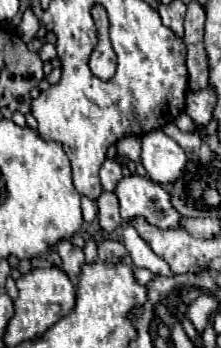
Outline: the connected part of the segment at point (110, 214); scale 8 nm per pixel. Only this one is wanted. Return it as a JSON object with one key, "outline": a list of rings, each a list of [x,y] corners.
{"outline":[[[102,192],[98,202],[98,222],[104,232],[114,232],[120,226],[120,210],[118,198],[112,192]]]}

